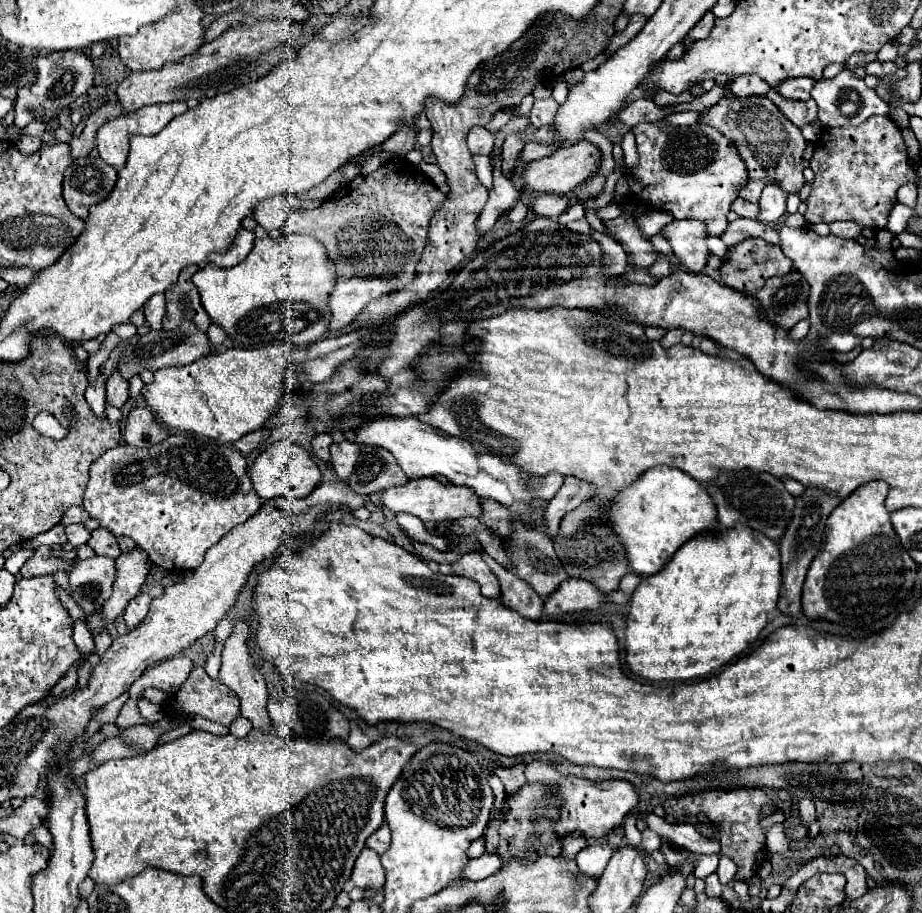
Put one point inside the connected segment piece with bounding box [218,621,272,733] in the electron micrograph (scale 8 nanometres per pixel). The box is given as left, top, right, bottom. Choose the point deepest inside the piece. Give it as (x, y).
(237, 671)

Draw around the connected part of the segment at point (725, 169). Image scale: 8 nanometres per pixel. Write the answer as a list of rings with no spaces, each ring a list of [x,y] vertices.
[[[640,123],[634,127],[640,163],[630,169],[630,197],[634,197],[636,201],[644,199],[644,205],[648,209],[672,213],[674,219],[700,219],[702,223],[706,223],[710,235],[720,237],[726,231],[726,215],[732,201],[738,197],[738,191],[748,183],[748,169],[736,145],[728,141],[718,129],[710,129],[710,125],[704,123],[670,129],[662,129],[662,125],[664,123]]]

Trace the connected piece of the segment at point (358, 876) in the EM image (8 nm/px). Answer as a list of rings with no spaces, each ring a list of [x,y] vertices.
[[[368,847],[362,849],[360,857],[356,859],[354,871],[352,871],[352,881],[360,889],[382,889],[384,887],[384,867],[380,863],[380,855]]]

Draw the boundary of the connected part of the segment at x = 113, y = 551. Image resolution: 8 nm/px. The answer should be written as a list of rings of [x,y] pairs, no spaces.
[[[102,527],[92,531],[88,545],[96,551],[96,555],[108,555],[108,557],[114,557],[114,559],[120,555],[116,537],[112,533],[108,533],[108,529],[102,529]]]

